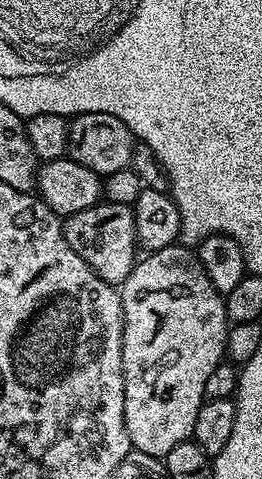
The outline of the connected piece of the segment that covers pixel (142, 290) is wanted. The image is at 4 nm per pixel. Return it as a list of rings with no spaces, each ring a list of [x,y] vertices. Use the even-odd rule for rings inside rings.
[[[174,243],[143,257],[119,286],[125,320],[121,348],[125,376],[125,430],[130,446],[136,452],[164,455],[171,451],[171,447],[192,438],[195,419],[207,400],[207,379],[211,371],[226,360],[225,344],[231,322],[225,310],[224,296],[215,291],[192,248],[184,249],[181,243]]]

